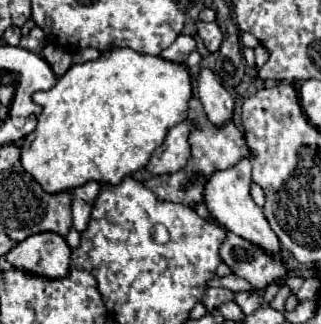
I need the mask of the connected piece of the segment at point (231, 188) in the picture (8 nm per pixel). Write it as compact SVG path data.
M242 159L242 163L236 163L234 167L226 169L226 171L220 171L220 173L214 173L210 177L210 181L206 183L206 189L204 189L204 199L206 199L206 207L210 211L212 217L216 217L216 221L240 235L242 239L254 243L256 247L262 247L262 251L266 251L270 257L274 259L282 259L282 249L280 249L280 241L278 237L274 235L274 231L270 229L262 209L252 201L250 197L250 185L252 185L252 179L250 179L250 161L248 159Z

